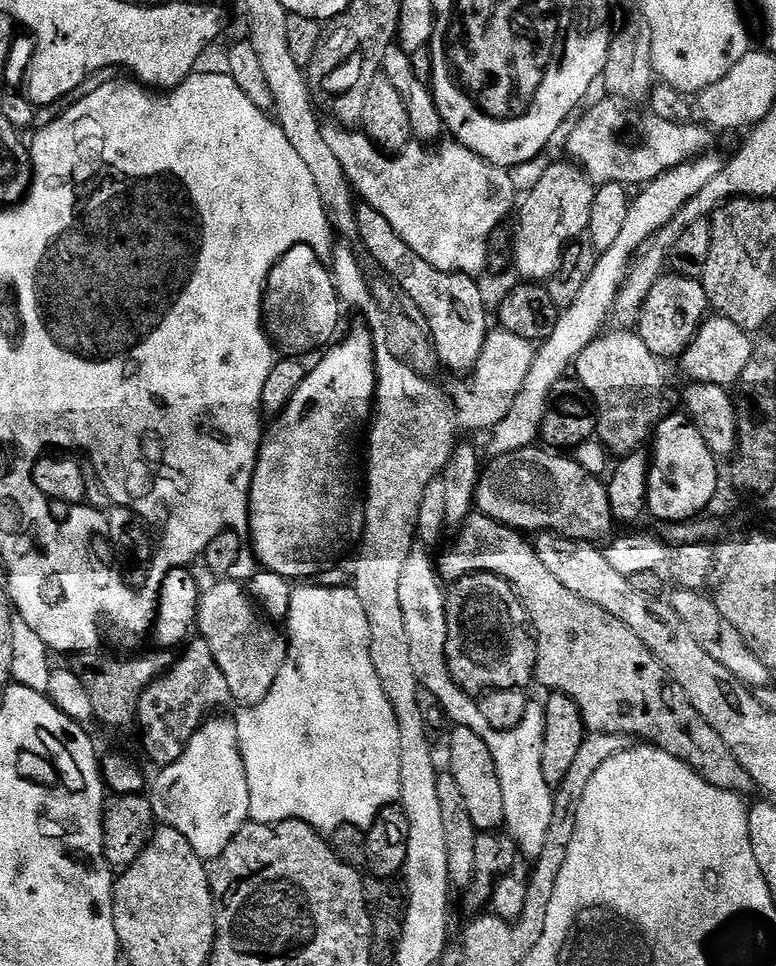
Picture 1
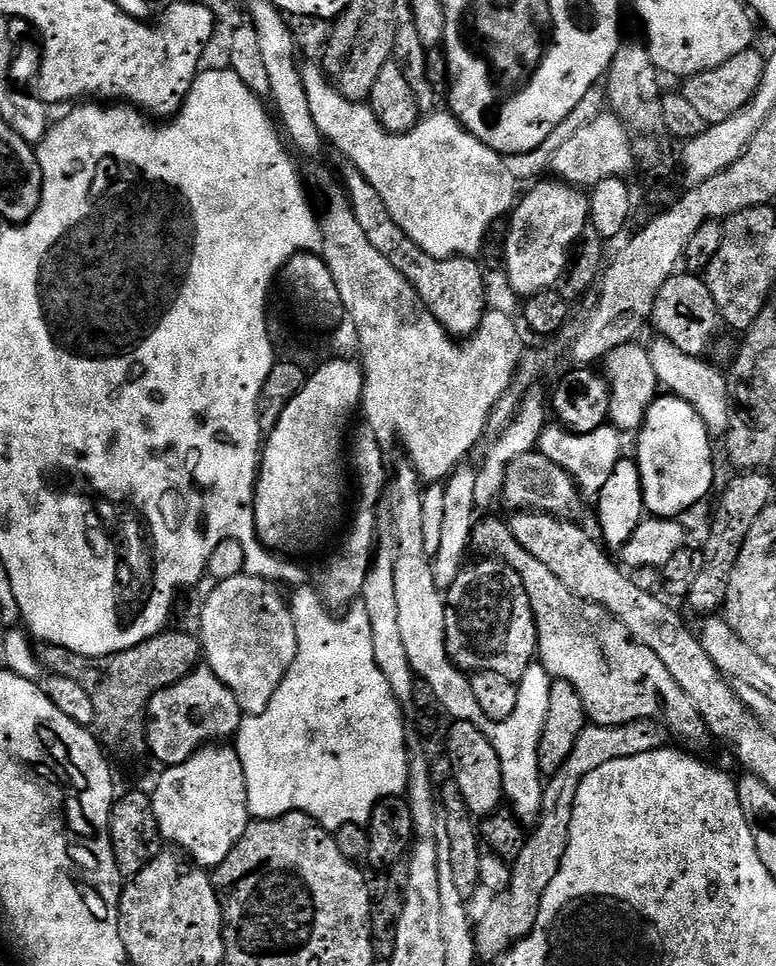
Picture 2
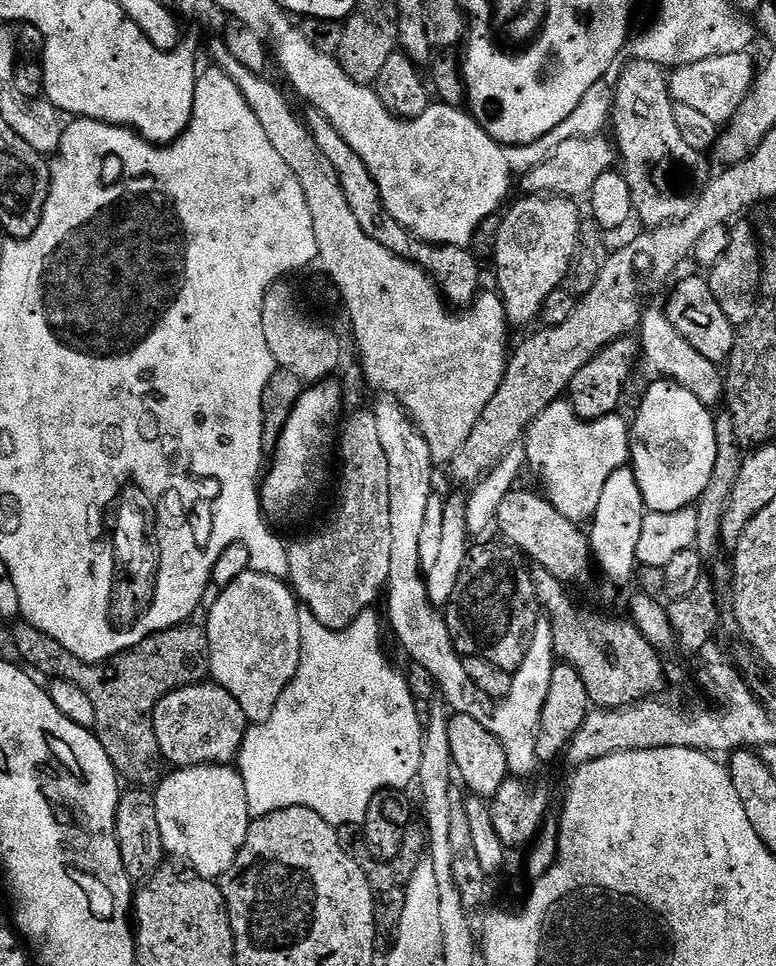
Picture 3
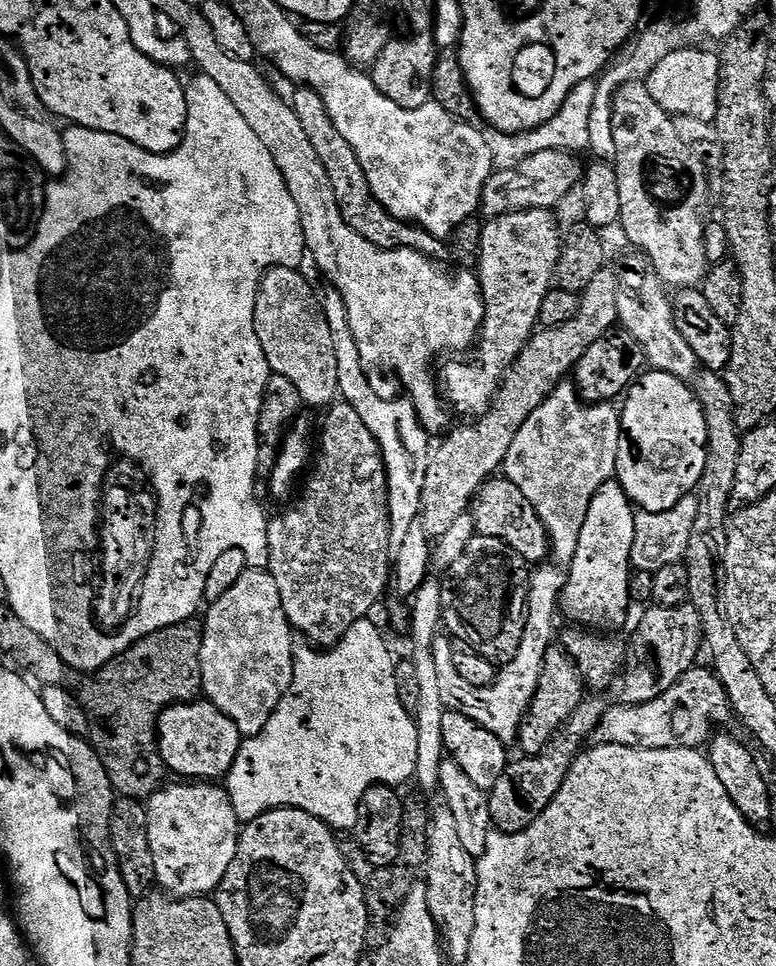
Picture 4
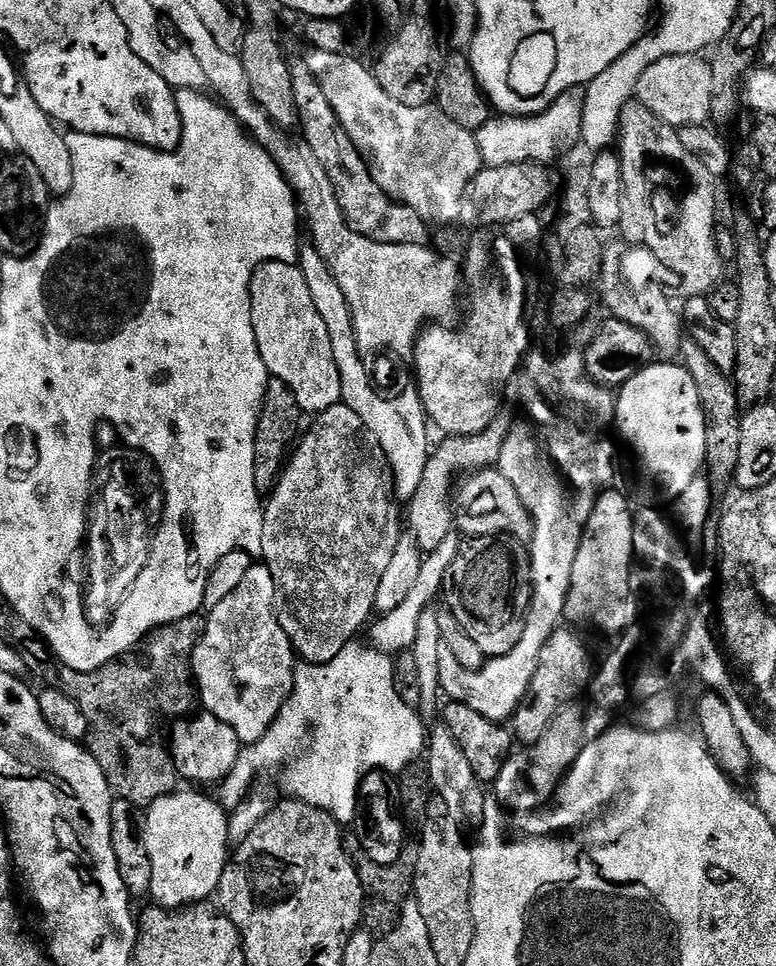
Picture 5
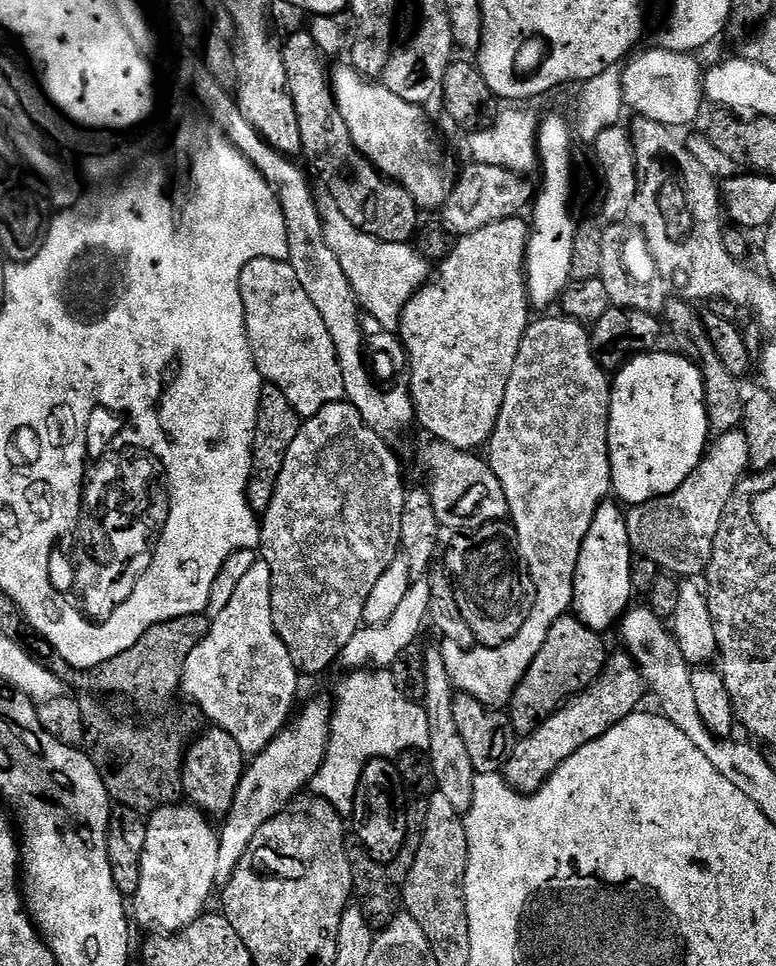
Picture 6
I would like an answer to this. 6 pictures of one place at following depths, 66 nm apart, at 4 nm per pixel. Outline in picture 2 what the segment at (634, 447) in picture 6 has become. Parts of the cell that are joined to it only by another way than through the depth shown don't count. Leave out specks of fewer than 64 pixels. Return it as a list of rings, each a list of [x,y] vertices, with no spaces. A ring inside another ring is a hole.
[[[671,394],[657,395],[652,405],[646,410],[644,420],[635,433],[636,453],[634,459],[640,472],[641,494],[644,497],[645,509],[656,518],[680,518],[683,512],[688,512],[699,500],[708,496],[712,483],[716,480],[716,464],[712,461],[713,437],[708,434],[706,422],[681,396]]]

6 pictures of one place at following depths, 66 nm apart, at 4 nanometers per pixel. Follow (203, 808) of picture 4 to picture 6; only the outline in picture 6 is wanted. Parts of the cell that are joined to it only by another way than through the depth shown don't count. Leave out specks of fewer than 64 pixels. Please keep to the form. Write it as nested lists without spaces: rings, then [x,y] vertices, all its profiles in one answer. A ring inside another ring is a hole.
[[[173,806],[171,808],[160,808],[157,812],[151,813],[147,817],[148,829],[146,830],[146,846],[144,847],[144,853],[140,855],[140,885],[136,891],[134,897],[134,903],[136,903],[136,912],[134,908],[134,920],[141,924],[144,928],[156,928],[152,930],[159,930],[164,934],[171,934],[174,932],[181,932],[186,926],[190,926],[200,916],[205,915],[206,909],[204,908],[208,904],[208,899],[212,896],[212,887],[218,884],[216,875],[218,874],[218,848],[220,846],[220,838],[217,829],[214,827],[213,821],[209,819],[205,813],[201,812],[199,808],[195,806]]]

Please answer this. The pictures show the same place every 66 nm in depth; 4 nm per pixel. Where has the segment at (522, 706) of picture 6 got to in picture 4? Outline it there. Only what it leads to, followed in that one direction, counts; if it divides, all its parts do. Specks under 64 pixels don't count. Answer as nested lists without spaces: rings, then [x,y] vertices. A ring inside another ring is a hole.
[[[553,646],[548,649],[542,674],[538,678],[538,690],[532,699],[524,720],[520,723],[518,733],[518,748],[525,756],[533,756],[542,751],[552,740],[552,735],[565,724],[578,710],[578,706],[586,698],[586,685],[576,664],[563,647]]]

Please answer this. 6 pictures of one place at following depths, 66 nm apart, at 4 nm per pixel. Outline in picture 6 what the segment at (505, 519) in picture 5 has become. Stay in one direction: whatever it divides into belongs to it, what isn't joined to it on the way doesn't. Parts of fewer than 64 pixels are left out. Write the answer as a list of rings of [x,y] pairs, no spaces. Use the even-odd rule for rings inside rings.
[[[438,439],[428,443],[432,444],[422,445],[416,460],[421,470],[428,475],[426,491],[432,499],[434,514],[441,529],[460,528],[456,530],[467,534],[487,524],[503,521],[508,516],[508,503],[502,482],[498,482],[487,459],[480,457],[479,460],[471,451],[455,448]]]

